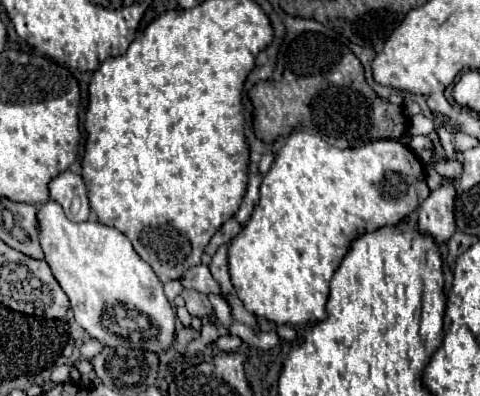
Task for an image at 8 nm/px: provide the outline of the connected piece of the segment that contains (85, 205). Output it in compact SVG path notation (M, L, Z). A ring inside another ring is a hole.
M63 171L49 183L49 193L51 199L63 207L65 215L71 221L87 221L91 207L87 199L87 187L81 175Z

